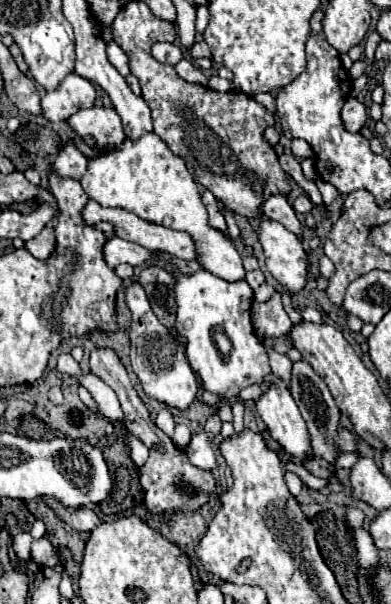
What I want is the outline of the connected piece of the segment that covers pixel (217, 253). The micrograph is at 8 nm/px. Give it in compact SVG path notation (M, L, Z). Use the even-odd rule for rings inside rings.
M147 133L137 141L125 139L121 145L105 149L89 159L89 167L81 177L81 187L87 197L101 207L119 207L149 223L189 233L195 243L195 261L201 269L225 281L239 281L245 277L241 255L231 239L209 225L207 209L201 203L197 183L187 169L185 159L173 153L157 133Z

